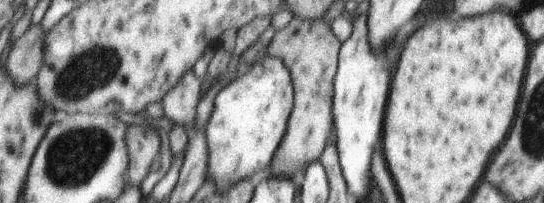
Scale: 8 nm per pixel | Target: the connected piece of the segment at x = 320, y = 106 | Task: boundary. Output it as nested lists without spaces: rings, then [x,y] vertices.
[[[294,16],[270,40],[268,52],[281,58],[292,73],[296,89],[295,105],[289,118],[284,140],[274,157],[270,175],[290,177],[301,182],[309,164],[320,160],[327,144],[334,136],[333,96],[339,67],[342,41],[324,19],[303,19]]]

